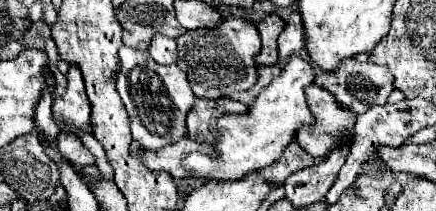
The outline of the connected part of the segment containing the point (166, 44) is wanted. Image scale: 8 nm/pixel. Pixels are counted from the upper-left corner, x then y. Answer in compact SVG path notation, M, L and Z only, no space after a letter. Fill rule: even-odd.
M153 37L153 45L149 47L149 55L159 65L173 65L177 61L177 45L171 37Z

